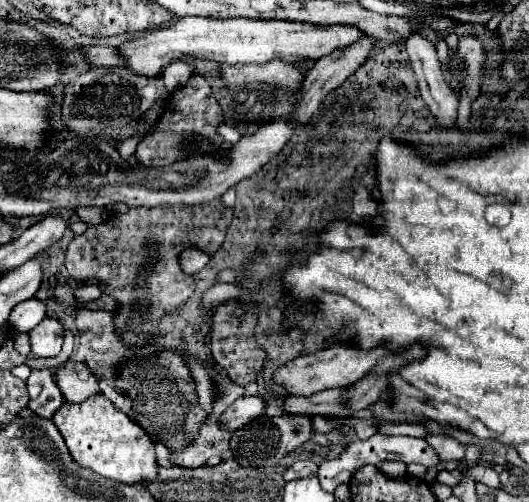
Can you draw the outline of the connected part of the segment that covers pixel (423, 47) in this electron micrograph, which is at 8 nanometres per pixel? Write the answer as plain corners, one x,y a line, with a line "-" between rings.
415,32
415,36
407,36
403,42
419,82
419,92
429,110
437,116
437,126
451,128
457,120
457,94
445,82
435,46
419,32

